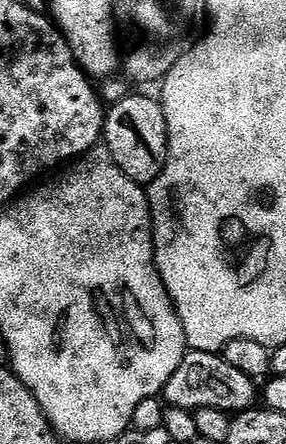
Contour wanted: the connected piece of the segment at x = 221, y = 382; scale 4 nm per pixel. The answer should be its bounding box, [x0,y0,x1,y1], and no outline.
[163,351,254,413]

